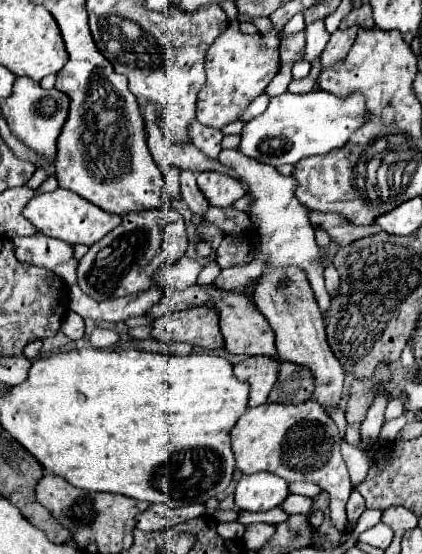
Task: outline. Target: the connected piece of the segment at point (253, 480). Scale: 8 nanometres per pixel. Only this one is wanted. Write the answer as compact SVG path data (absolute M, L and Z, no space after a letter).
M259 471L253 475L243 475L235 489L235 503L241 511L269 511L285 501L289 495L289 485L285 479Z

